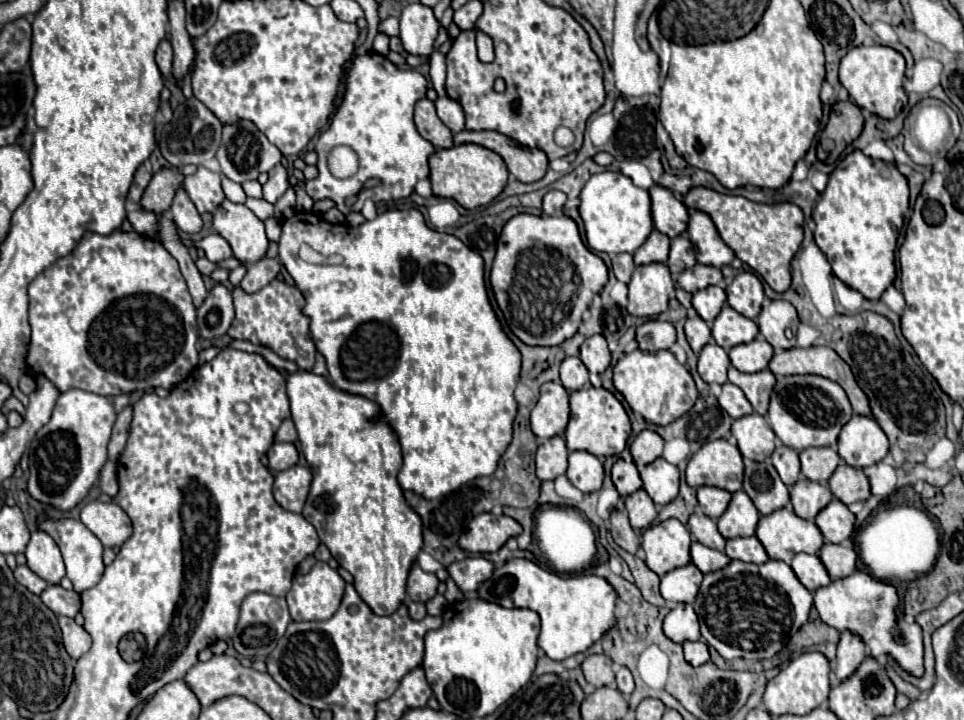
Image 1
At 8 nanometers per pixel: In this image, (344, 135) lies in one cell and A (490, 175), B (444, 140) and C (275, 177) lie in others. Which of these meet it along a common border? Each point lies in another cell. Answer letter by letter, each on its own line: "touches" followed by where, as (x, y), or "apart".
A: touches (428, 163)
B: touches (416, 126)
C: apart

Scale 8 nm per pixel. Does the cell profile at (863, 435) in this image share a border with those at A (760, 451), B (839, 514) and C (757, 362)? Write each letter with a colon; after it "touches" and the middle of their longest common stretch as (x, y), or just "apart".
A: apart
B: apart
C: apart

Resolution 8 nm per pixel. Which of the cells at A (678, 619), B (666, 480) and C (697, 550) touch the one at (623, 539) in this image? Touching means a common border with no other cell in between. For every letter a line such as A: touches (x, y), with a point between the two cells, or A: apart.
A: apart
B: apart
C: apart

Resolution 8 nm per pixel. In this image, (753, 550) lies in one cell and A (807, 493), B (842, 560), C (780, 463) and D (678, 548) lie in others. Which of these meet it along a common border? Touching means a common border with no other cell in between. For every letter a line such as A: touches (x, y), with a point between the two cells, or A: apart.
A: apart
B: apart
C: apart
D: apart

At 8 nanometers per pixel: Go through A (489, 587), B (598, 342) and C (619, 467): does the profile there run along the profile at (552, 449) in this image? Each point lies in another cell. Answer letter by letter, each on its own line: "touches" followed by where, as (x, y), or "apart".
A: apart
B: apart
C: apart

